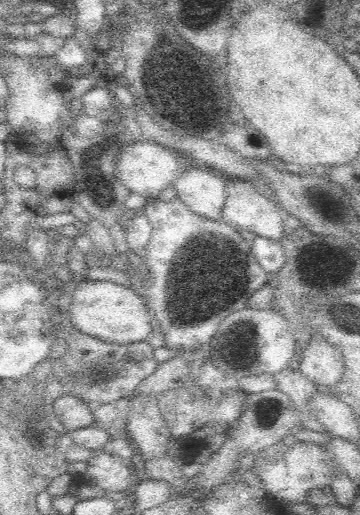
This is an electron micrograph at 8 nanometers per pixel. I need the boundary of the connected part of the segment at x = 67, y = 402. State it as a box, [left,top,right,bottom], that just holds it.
[51,389,94,434]

